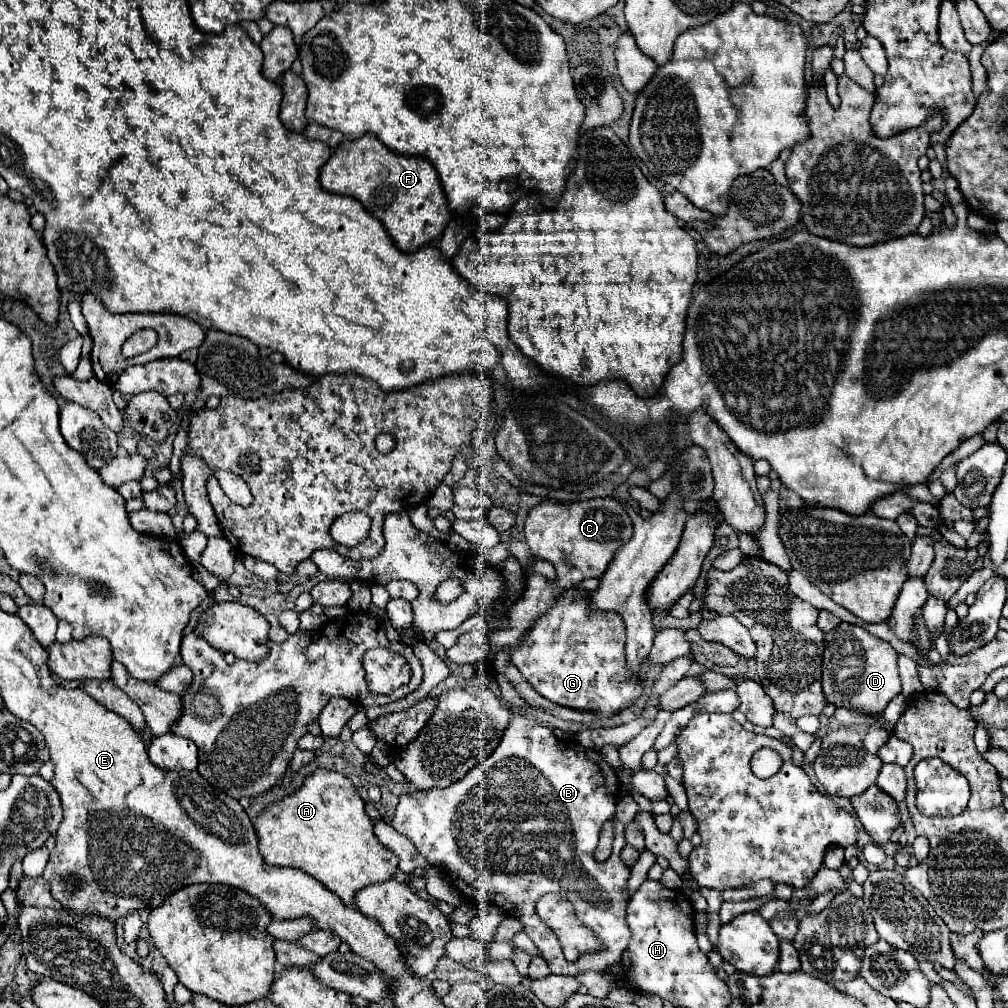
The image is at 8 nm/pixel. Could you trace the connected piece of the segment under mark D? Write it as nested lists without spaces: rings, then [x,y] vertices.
[[[841,622],[837,630],[825,634],[823,654],[823,692],[829,704],[837,708],[863,710],[881,716],[887,702],[901,692],[901,680],[897,672],[897,652],[881,638],[875,638],[865,628],[849,622]]]

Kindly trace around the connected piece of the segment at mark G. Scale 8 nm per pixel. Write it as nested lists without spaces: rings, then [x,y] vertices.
[[[581,588],[563,590],[553,606],[525,632],[521,646],[507,648],[507,652],[511,662],[519,668],[521,676],[543,698],[569,708],[595,710],[601,716],[605,714],[609,718],[619,710],[635,704],[643,690],[639,686],[639,676],[629,676],[625,668],[625,622],[621,622],[621,616],[617,612],[593,612],[589,606],[591,592],[585,592]]]

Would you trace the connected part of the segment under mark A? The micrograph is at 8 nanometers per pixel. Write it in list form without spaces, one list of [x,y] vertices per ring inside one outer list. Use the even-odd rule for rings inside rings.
[[[317,768],[303,780],[299,790],[289,796],[283,796],[281,800],[259,812],[255,820],[259,852],[263,860],[273,866],[291,866],[307,872],[331,892],[335,892],[345,904],[351,904],[357,890],[381,880],[389,880],[399,864],[399,858],[373,836],[373,822],[365,814],[363,806],[365,802],[349,778],[339,772]]]

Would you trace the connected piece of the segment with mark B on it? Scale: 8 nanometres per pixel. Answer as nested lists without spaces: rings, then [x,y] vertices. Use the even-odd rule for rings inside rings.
[[[513,714],[513,722],[509,722],[509,726],[505,728],[505,734],[503,734],[499,746],[493,750],[493,754],[491,754],[489,758],[485,758],[485,762],[477,764],[473,770],[469,770],[469,774],[467,774],[465,778],[461,778],[459,782],[451,784],[449,788],[443,788],[443,790],[441,790],[441,788],[433,788],[433,790],[427,790],[427,792],[403,794],[403,796],[399,798],[397,808],[395,808],[395,816],[393,816],[393,820],[391,820],[391,826],[393,826],[399,834],[407,836],[407,838],[415,844],[417,852],[423,854],[429,864],[443,868],[443,870],[447,872],[447,876],[453,880],[453,884],[455,884],[455,888],[457,888],[459,892],[463,892],[467,886],[471,886],[471,888],[475,888],[477,892],[487,894],[489,898],[493,898],[491,902],[493,902],[495,906],[499,906],[507,916],[513,916],[513,918],[517,918],[517,920],[521,920],[523,926],[525,926],[527,936],[529,936],[529,938],[535,942],[535,946],[541,950],[541,956],[547,960],[547,964],[549,964],[549,968],[551,968],[553,974],[575,976],[575,974],[581,972],[581,970],[605,970],[607,966],[619,962],[623,950],[625,950],[627,944],[629,944],[629,934],[631,934],[631,932],[629,932],[629,926],[627,926],[627,920],[625,920],[625,906],[627,906],[629,896],[627,896],[625,888],[627,888],[627,878],[629,878],[629,872],[631,872],[631,870],[629,870],[629,868],[621,862],[621,858],[619,858],[619,854],[621,854],[621,850],[623,850],[623,846],[625,846],[625,826],[623,826],[621,822],[615,820],[615,840],[613,840],[613,852],[611,852],[611,856],[609,856],[605,862],[597,862],[595,856],[593,856],[593,852],[595,852],[595,848],[597,848],[597,842],[599,842],[599,832],[601,832],[603,822],[615,818],[615,804],[617,804],[619,792],[621,792],[619,778],[617,778],[615,770],[601,758],[599,751],[585,748],[585,746],[582,746],[579,742],[569,741],[566,743],[566,741],[557,740],[557,738],[553,736],[551,728],[541,726],[541,724],[529,720],[529,718],[521,716],[521,714]],[[545,894],[565,894],[565,898],[571,898],[573,910],[575,910],[575,914],[577,914],[577,920],[579,920],[585,928],[593,928],[593,930],[595,930],[597,938],[601,938],[601,942],[605,944],[605,950],[601,950],[601,954],[583,954],[583,956],[581,956],[577,962],[573,962],[573,964],[565,962],[565,956],[561,954],[561,946],[559,946],[559,942],[557,942],[557,934],[553,934],[553,930],[549,930],[549,926],[545,926],[545,924],[537,918],[537,912],[535,912],[537,900],[543,898]]]

